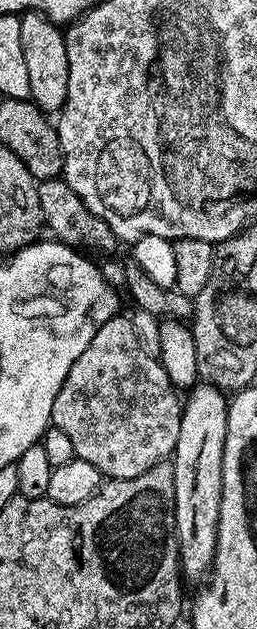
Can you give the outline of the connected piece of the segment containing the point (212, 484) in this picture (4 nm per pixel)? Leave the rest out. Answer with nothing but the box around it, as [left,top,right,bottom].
[172,382,228,581]

